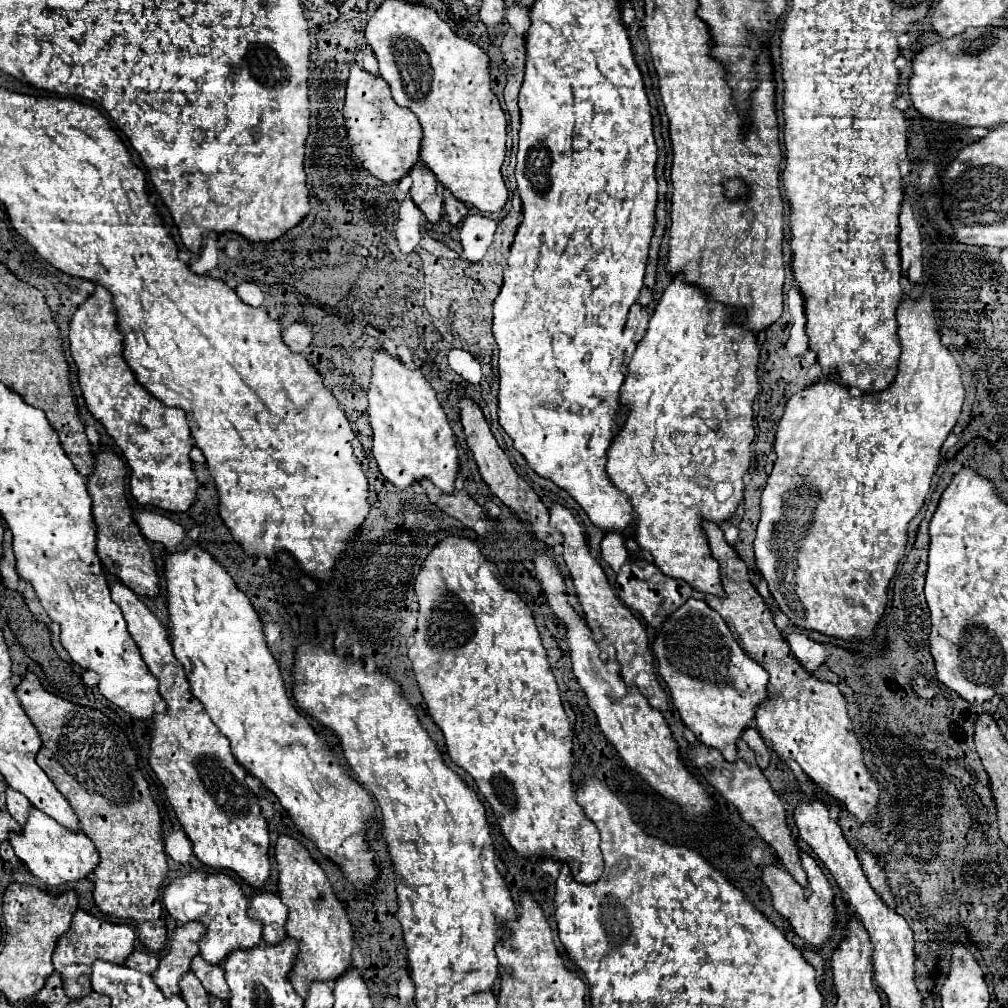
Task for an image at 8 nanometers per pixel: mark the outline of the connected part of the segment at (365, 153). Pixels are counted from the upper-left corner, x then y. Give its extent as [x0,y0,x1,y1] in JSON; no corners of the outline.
[344,67,422,183]

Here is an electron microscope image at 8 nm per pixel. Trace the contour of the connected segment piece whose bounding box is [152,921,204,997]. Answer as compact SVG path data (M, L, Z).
M186 923L178 925L172 933L170 951L160 961L160 967L152 975L156 985L162 989L164 995L180 995L180 979L184 973L190 971L192 955L200 951L200 939L204 937L204 927L200 923Z

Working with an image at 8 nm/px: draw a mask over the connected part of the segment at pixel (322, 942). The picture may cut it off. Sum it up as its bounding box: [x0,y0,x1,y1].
[276,835,354,999]

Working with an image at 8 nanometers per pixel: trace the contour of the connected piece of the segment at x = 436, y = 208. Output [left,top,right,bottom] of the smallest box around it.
[410,163,444,223]

